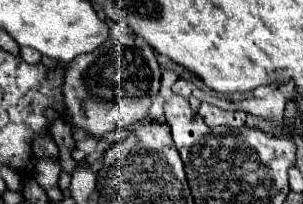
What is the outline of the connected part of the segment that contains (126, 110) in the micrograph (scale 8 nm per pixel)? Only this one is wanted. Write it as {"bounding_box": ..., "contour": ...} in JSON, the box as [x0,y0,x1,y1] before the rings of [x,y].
{"bounding_box":[64,36,160,138],"contour":[[[126,36],[120,40],[108,40],[102,46],[98,46],[90,54],[80,54],[74,62],[68,64],[66,80],[64,80],[64,100],[66,100],[66,120],[76,126],[90,132],[94,138],[106,138],[116,128],[126,128],[136,124],[144,118],[148,112],[152,98],[160,90],[160,66],[156,62],[156,52],[140,38]]]}

